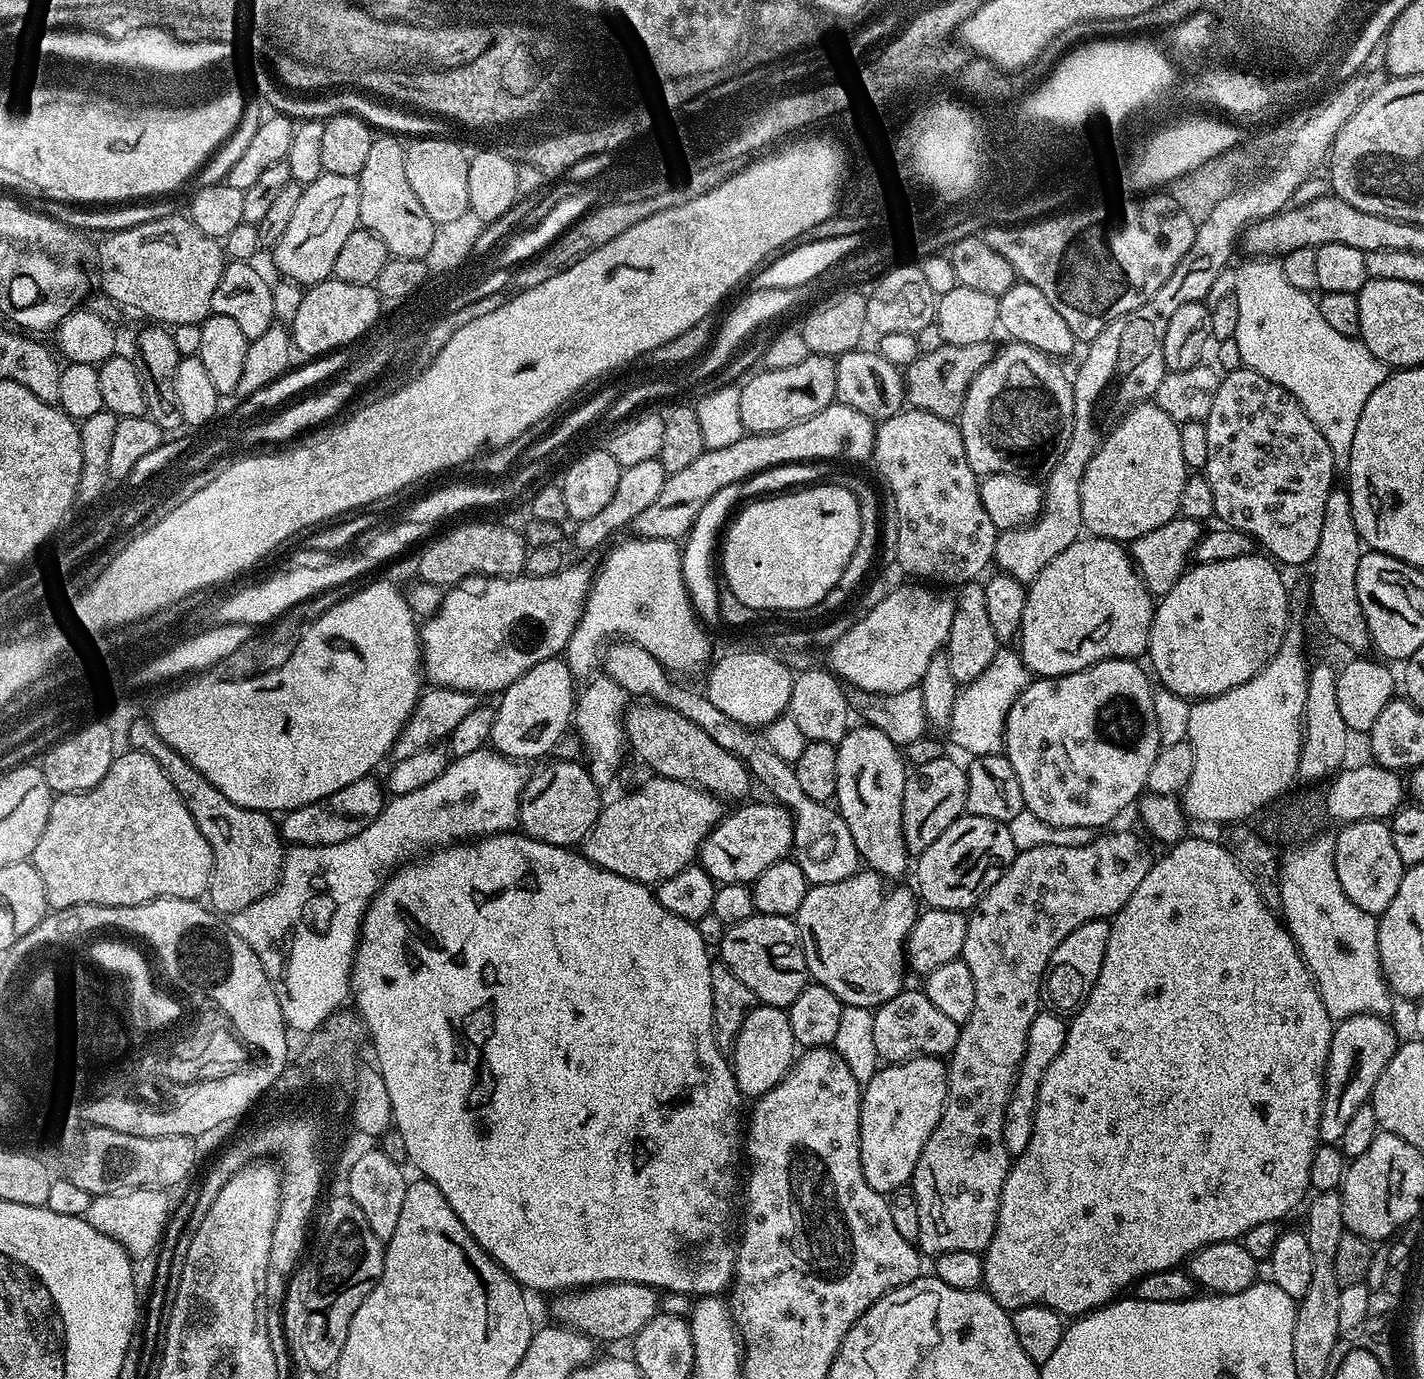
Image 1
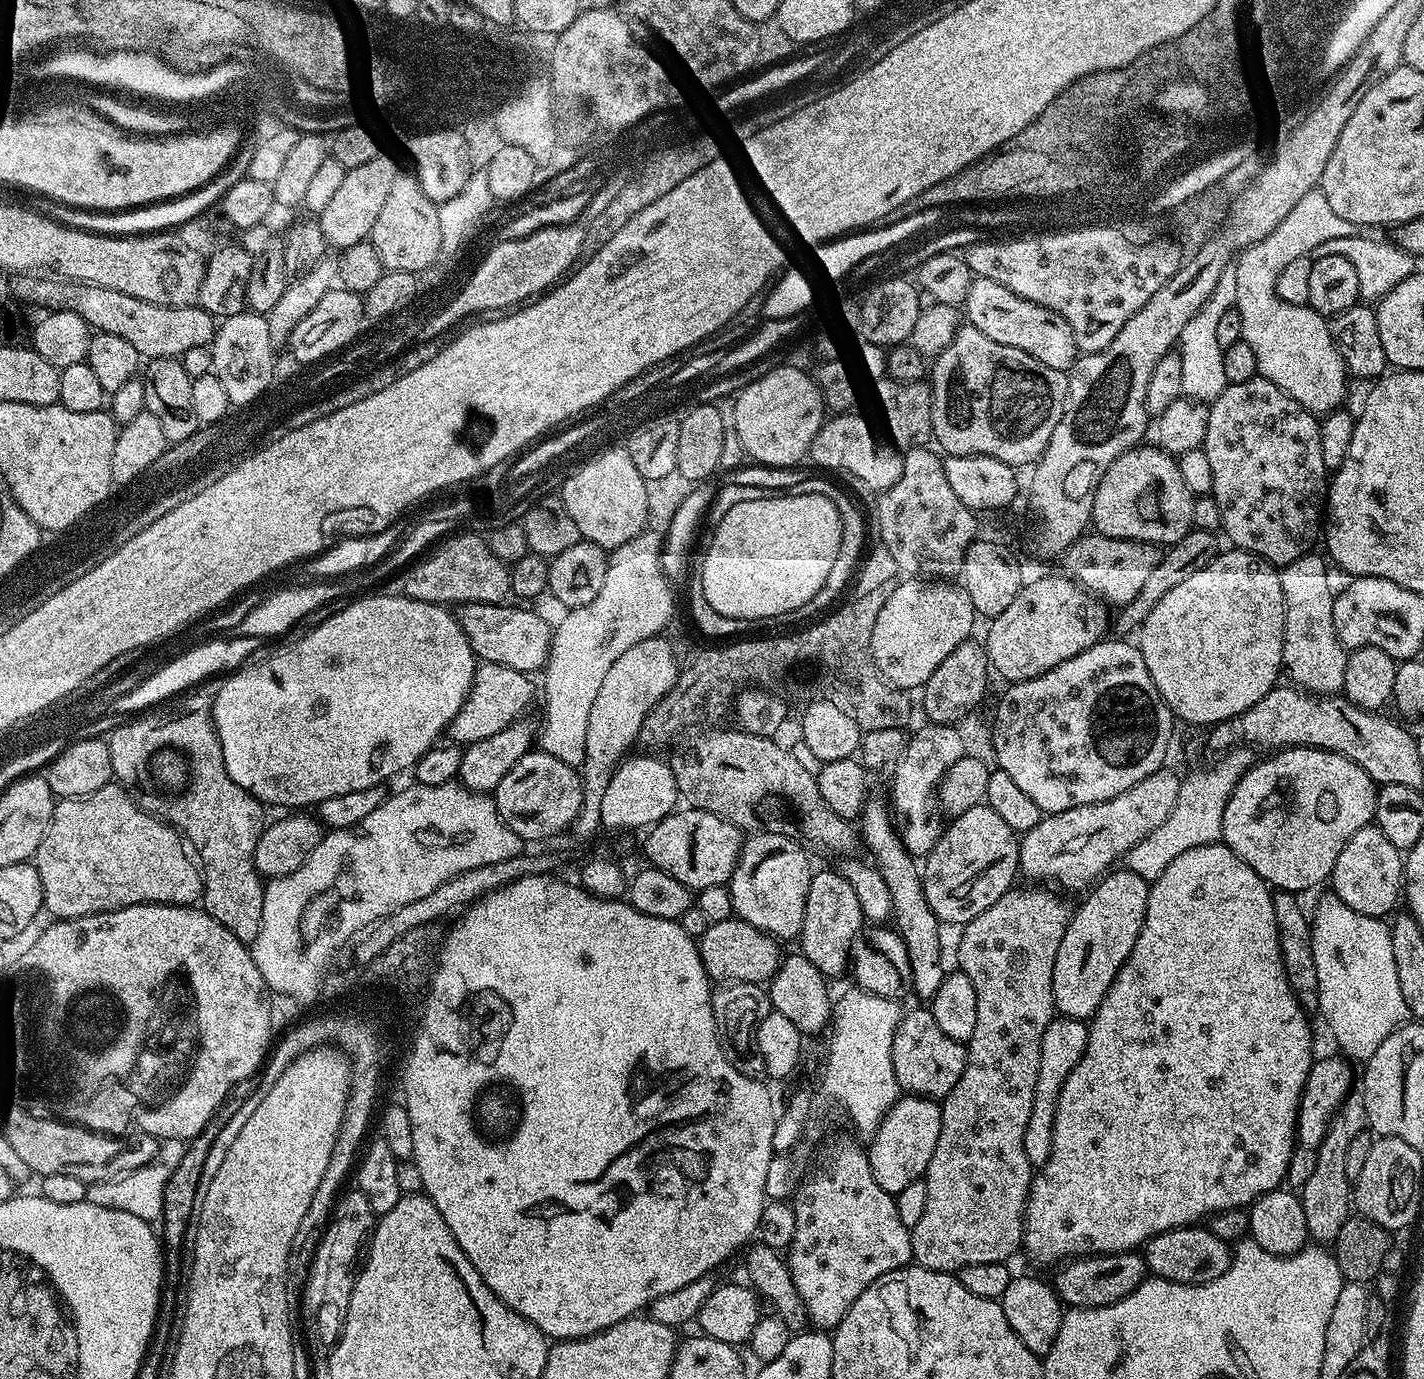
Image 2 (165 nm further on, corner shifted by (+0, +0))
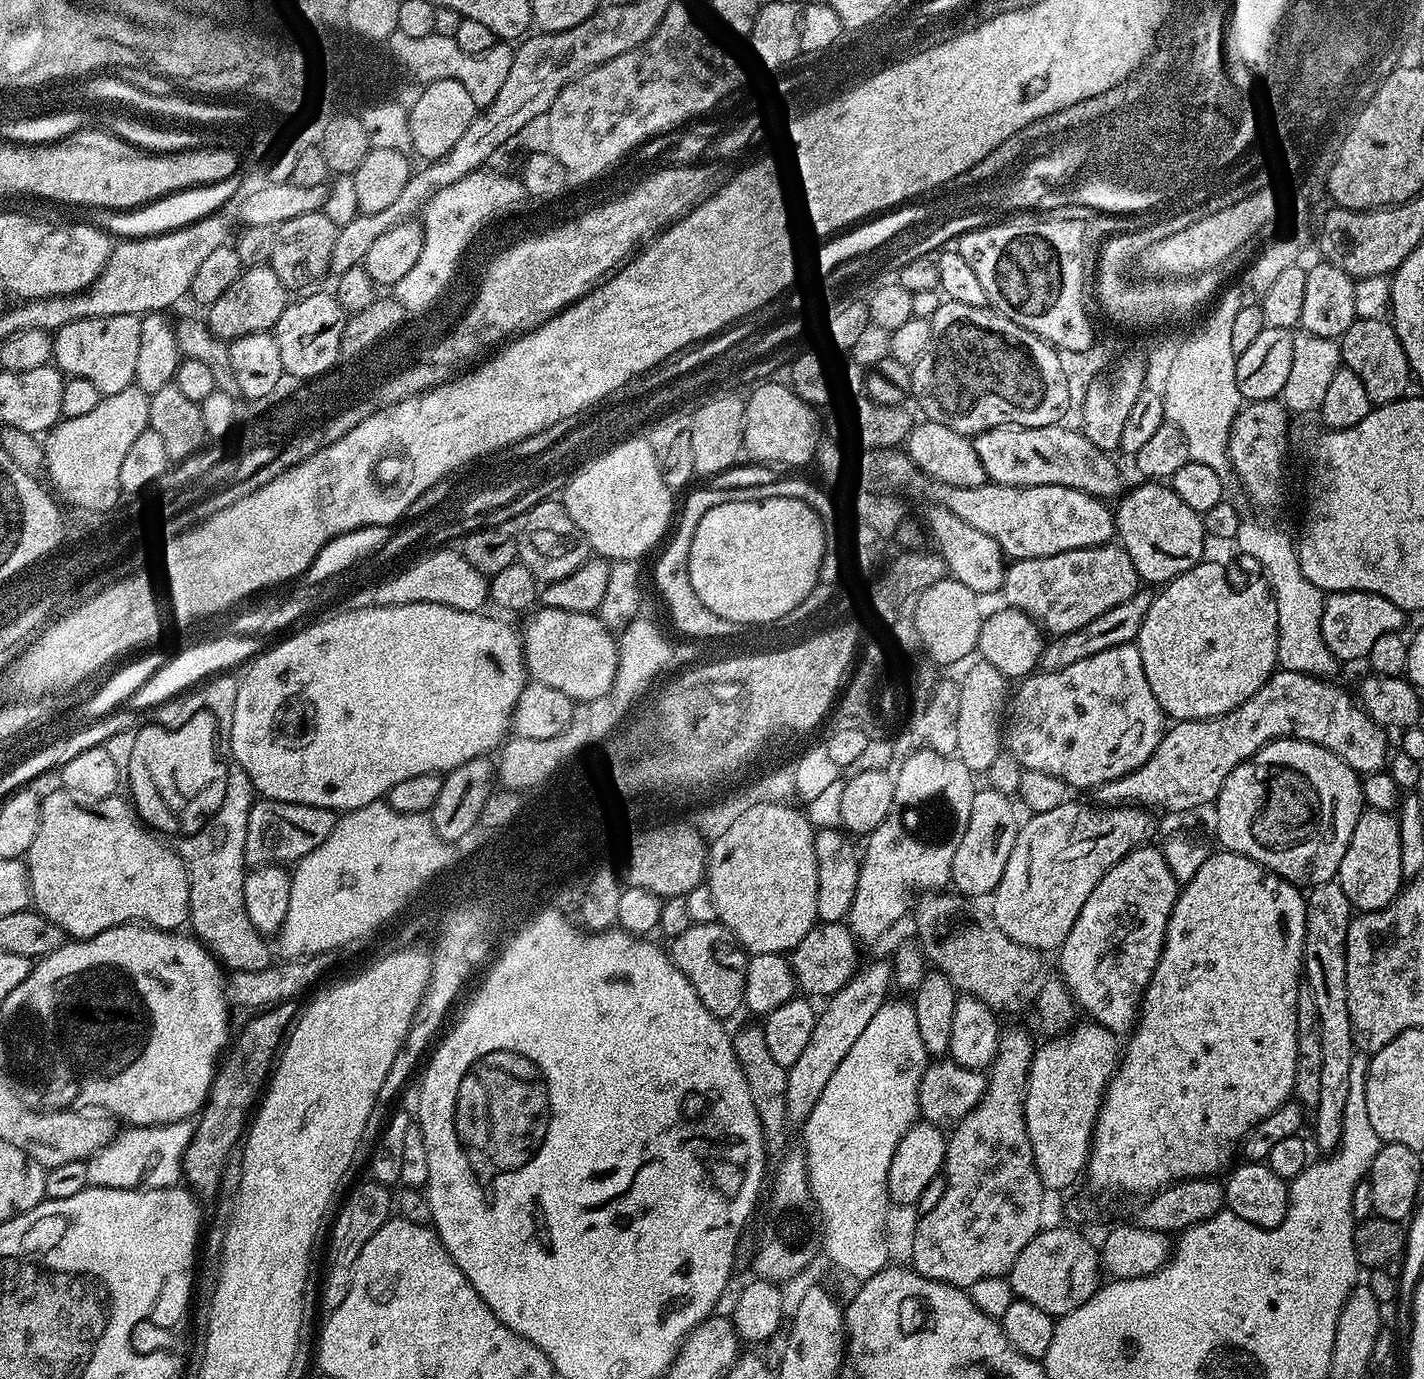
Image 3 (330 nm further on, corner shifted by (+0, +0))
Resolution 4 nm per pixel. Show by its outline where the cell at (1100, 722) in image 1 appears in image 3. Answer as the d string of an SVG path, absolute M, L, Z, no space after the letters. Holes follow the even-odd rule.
M1135 643L1114 646L1110 650L1102 650L1102 654L1094 654L1094 658L1082 658L1082 662L1074 662L1074 666L1066 666L1066 670L1053 672L1037 671L1019 681L1020 689L1013 691L1010 696L1010 707L1006 712L1006 727L1003 729L1003 743L1006 751L1020 763L1021 769L1040 770L1042 774L1054 774L1068 784L1069 789L1089 788L1095 790L1101 784L1122 778L1126 773L1138 770L1154 754L1160 739L1166 731L1166 717L1158 706L1158 698L1154 698L1154 690L1150 690L1150 682L1146 682L1146 670L1142 670L1142 654Z

